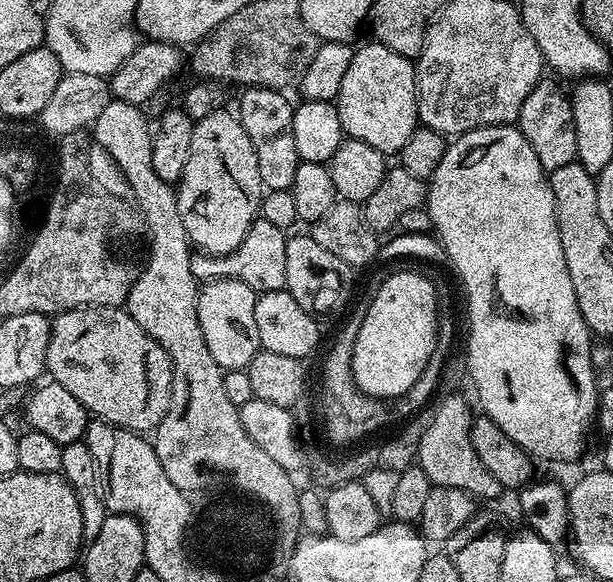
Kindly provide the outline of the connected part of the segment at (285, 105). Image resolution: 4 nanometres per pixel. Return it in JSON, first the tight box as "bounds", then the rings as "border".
{"bounds":[238,87,301,191],"border":[[[246,87],[239,92],[238,118],[250,145],[254,145],[254,157],[258,157],[258,177],[268,191],[287,191],[298,173],[301,163],[298,145],[294,145],[294,103],[284,96],[283,90],[274,87]]]}

